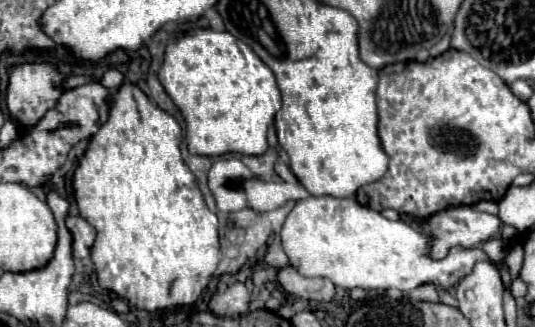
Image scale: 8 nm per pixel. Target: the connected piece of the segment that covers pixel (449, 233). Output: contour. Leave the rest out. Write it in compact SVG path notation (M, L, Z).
M468 205L448 207L424 221L424 225L428 225L428 229L430 229L428 231L428 235L430 235L430 257L432 259L444 259L448 255L448 251L456 245L464 247L464 249L476 247L476 245L488 241L492 235L496 235L500 231L500 223L502 221L496 215L480 213Z

